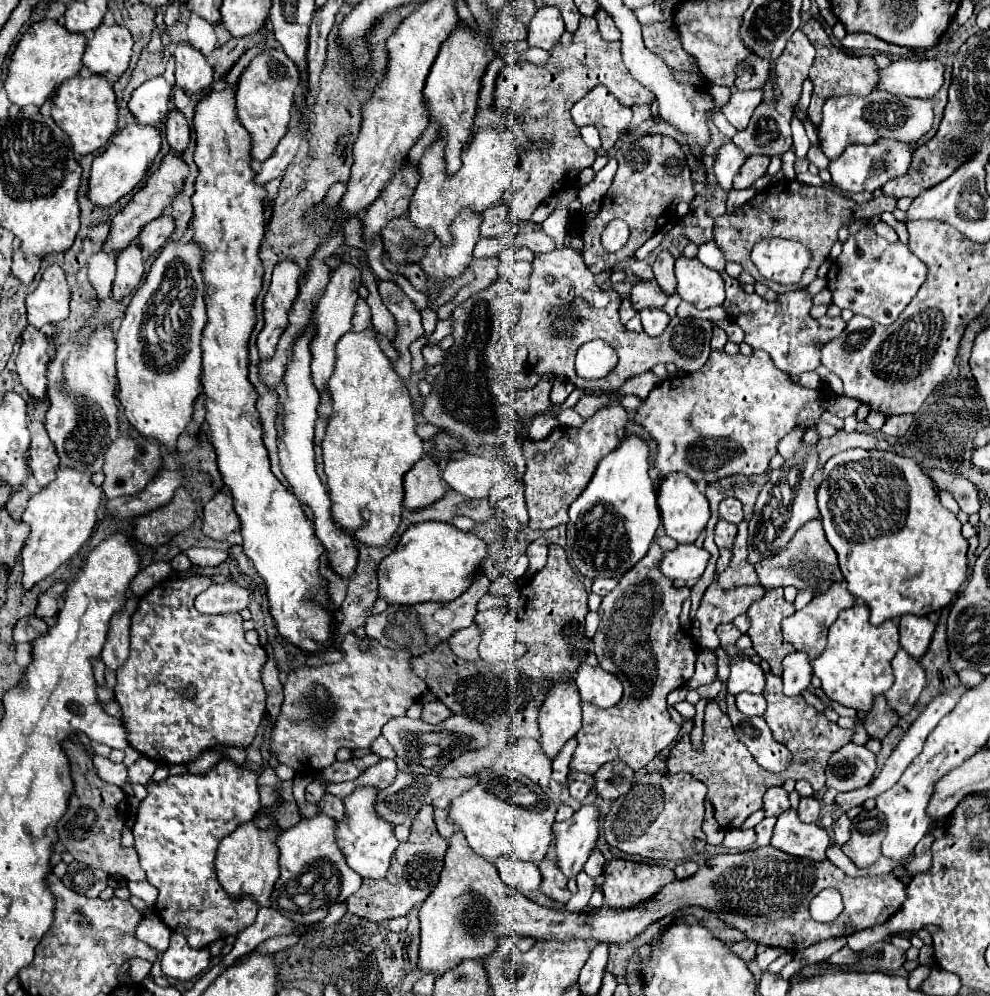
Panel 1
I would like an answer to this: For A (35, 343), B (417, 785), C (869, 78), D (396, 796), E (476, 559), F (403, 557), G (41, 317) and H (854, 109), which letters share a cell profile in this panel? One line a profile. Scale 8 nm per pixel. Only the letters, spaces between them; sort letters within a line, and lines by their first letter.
A
B D
C
E F
G
H

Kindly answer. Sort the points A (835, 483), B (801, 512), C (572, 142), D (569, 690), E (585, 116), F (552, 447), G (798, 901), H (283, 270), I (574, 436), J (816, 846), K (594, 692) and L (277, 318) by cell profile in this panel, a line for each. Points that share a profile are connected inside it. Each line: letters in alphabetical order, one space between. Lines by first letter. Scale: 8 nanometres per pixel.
A
B
C
D
E
F I
G
H L
J
K

